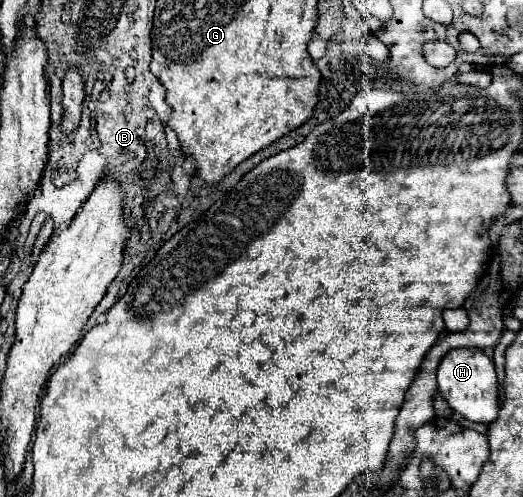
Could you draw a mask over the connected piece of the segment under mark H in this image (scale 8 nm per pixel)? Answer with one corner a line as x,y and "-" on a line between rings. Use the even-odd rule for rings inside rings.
454,348
438,366
438,390
450,408
472,422
490,424
498,414
498,380
494,362
478,348

